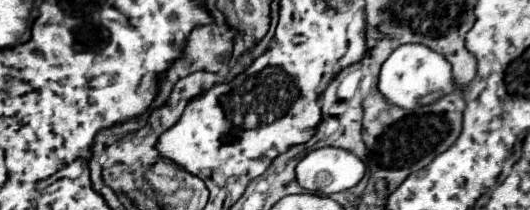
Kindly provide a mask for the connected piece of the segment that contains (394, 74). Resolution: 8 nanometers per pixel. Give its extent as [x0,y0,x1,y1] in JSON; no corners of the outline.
[378,45,452,109]

